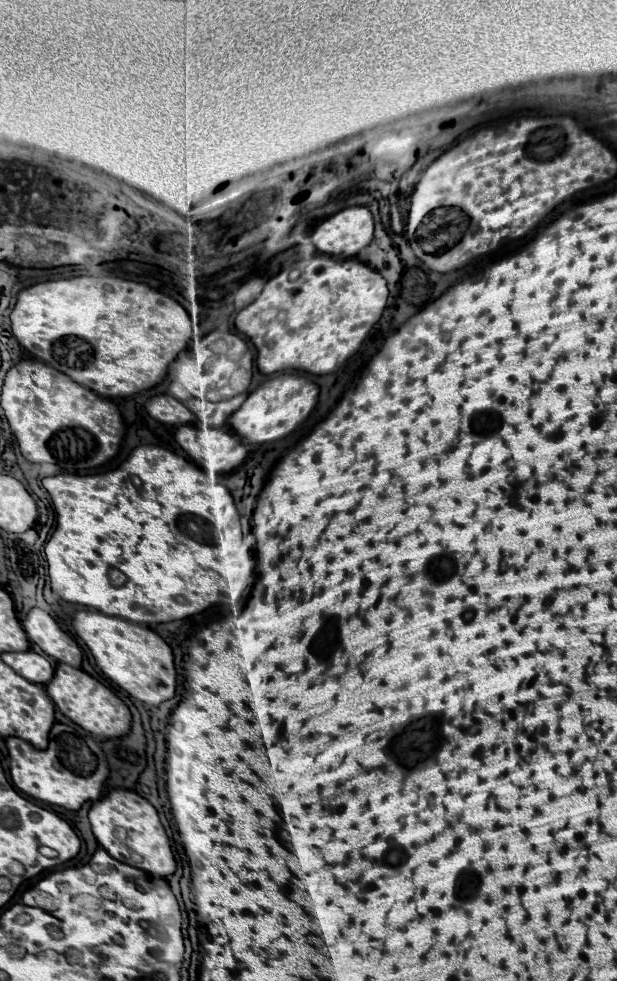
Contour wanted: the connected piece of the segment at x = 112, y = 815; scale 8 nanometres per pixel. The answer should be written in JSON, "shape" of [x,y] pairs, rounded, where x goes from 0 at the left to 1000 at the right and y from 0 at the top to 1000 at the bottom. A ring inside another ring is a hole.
{"shape":[[[182,805],[175,811],[162,813],[159,818],[149,820],[146,828],[143,828],[146,840],[149,840],[149,848],[159,856],[159,860],[188,877],[211,881],[217,885],[237,887],[250,893],[276,893],[285,887],[285,877],[269,852],[269,846],[256,834],[253,824],[230,813],[227,809],[214,807],[214,805]],[[188,846],[201,846],[201,858],[194,858]]]}

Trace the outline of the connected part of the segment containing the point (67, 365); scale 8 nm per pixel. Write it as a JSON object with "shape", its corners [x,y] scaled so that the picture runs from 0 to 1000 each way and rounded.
{"shape":[[[123,281],[39,294],[16,320],[16,330],[26,347],[49,361],[169,406],[201,406],[259,391],[276,369],[301,355],[311,343],[308,324],[285,306],[237,290],[191,281]]]}

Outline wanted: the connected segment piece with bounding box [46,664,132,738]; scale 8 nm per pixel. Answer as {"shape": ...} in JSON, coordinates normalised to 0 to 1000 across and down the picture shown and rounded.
{"shape":[[[94,677],[88,691],[75,699],[78,709],[88,714],[88,718],[97,722],[104,730],[110,730],[120,738],[133,740],[152,750],[169,750],[169,752],[194,752],[211,746],[211,724],[207,720],[169,697],[162,697],[156,691],[139,687],[130,681],[110,679],[110,677]]]}

